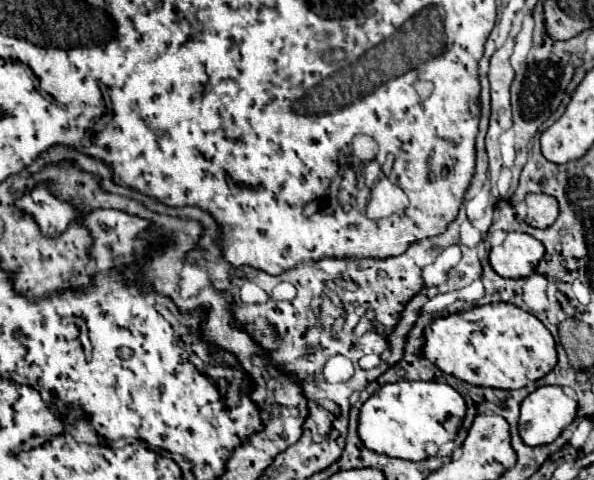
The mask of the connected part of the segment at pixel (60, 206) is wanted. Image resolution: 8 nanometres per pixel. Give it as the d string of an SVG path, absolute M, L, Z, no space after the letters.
M46 184L36 186L32 192L24 194L16 204L22 206L24 212L30 212L36 218L40 228L58 226L56 228L58 234L66 230L66 226L72 218L76 218L76 210L68 202L54 198Z

